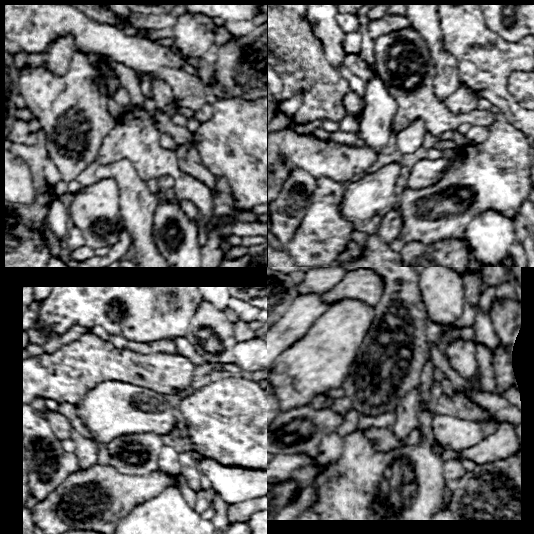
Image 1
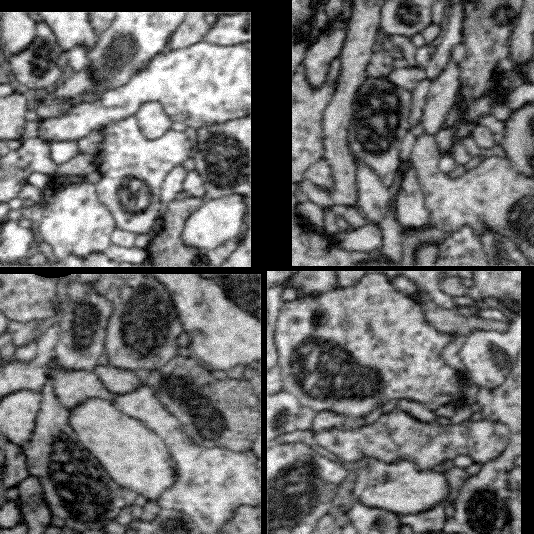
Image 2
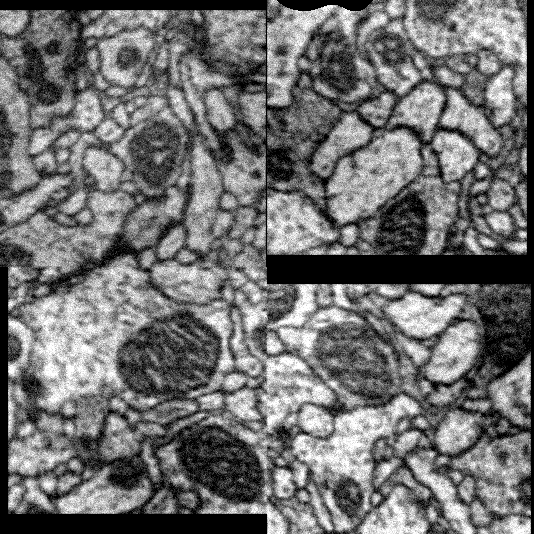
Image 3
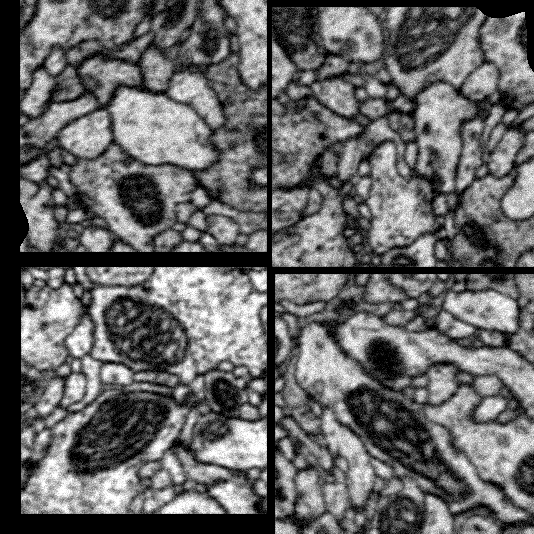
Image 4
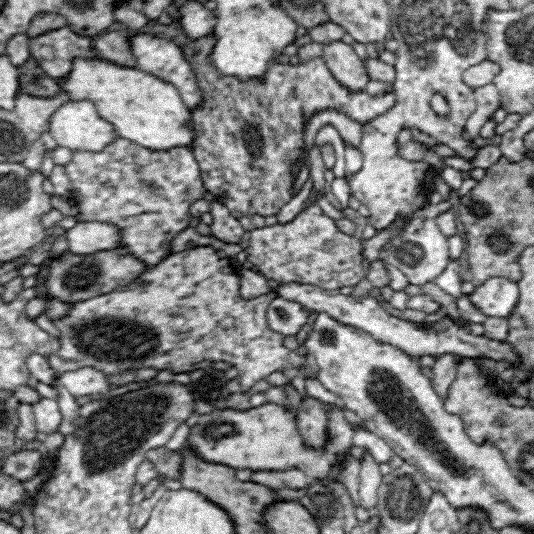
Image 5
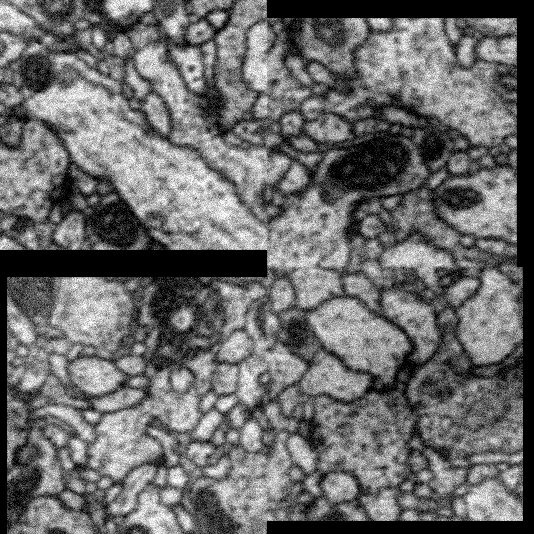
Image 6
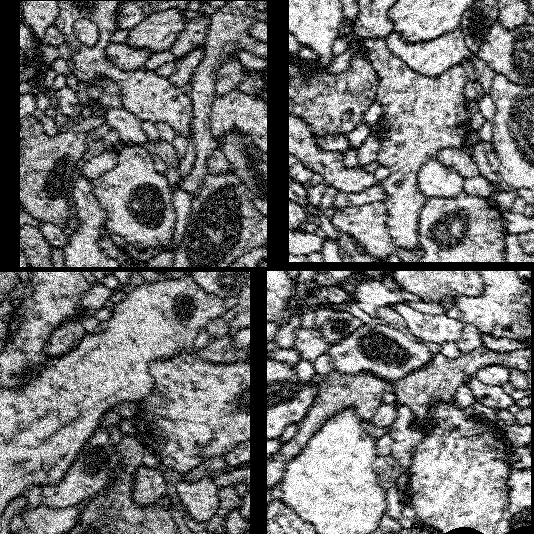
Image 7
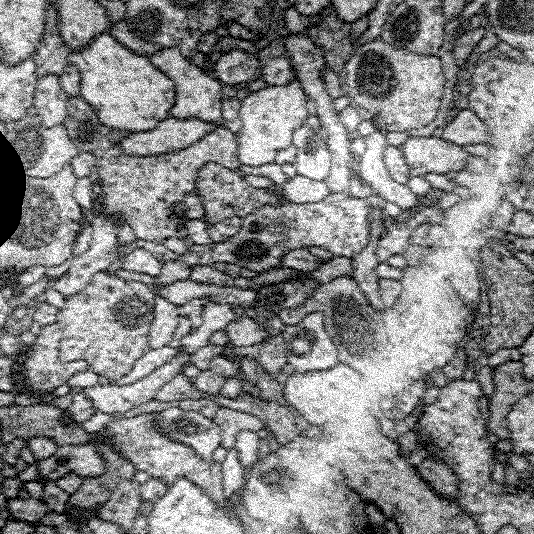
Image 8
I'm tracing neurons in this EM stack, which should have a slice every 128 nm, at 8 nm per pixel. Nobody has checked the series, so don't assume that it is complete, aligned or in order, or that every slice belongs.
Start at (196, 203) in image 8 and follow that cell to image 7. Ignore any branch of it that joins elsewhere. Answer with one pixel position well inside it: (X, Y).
(359, 135)

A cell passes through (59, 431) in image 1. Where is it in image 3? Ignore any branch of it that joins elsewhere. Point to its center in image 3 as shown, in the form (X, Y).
(65, 484)

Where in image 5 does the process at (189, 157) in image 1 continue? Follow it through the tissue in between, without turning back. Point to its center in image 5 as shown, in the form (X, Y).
(353, 159)

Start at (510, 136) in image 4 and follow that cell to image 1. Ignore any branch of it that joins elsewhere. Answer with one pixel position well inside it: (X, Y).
(22, 130)

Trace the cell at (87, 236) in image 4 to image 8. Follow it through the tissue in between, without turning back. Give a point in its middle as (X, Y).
(144, 263)

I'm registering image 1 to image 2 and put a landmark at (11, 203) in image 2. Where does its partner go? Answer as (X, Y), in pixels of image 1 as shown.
(186, 122)

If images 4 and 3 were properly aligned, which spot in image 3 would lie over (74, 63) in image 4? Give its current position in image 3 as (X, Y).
(470, 71)

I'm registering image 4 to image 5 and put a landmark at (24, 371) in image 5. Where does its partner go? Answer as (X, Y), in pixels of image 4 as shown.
(70, 357)

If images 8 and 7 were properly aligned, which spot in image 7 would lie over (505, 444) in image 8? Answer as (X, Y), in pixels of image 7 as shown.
(2, 307)

